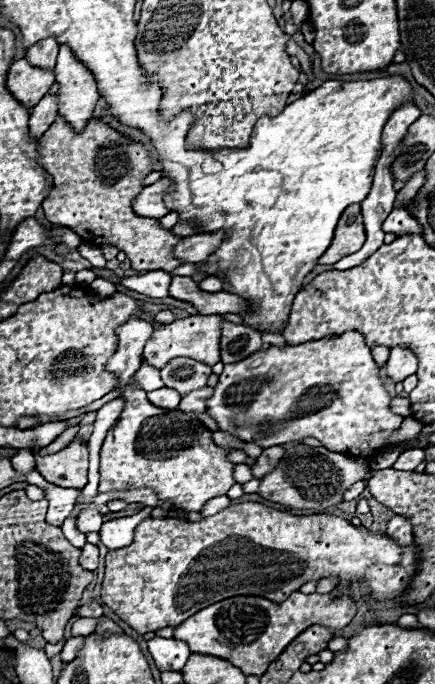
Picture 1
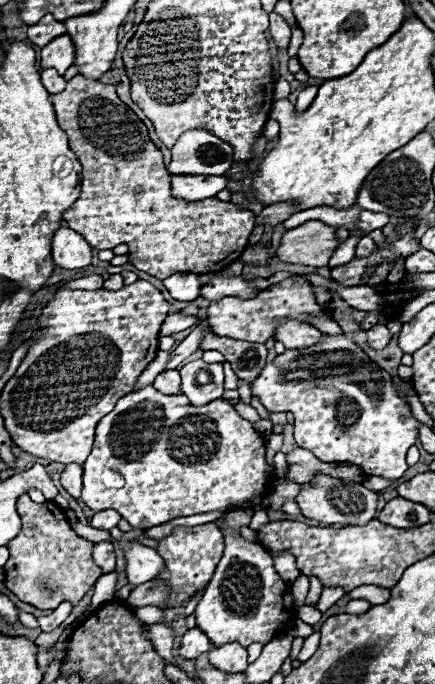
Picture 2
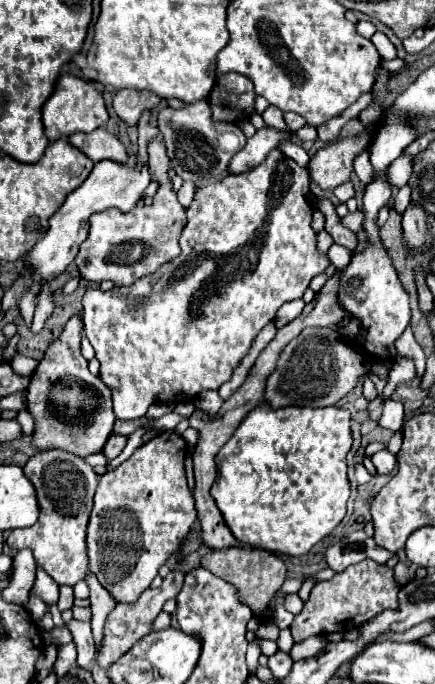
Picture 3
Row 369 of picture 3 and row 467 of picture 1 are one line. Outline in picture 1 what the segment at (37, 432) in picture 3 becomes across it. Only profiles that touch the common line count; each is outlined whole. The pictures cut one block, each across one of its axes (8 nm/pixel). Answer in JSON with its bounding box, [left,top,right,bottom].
[36,440,88,488]

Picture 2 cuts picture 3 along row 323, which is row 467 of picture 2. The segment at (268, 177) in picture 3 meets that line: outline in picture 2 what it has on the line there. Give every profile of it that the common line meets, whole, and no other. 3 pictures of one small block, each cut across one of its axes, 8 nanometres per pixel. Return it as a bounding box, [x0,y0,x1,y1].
[80,384,272,528]

